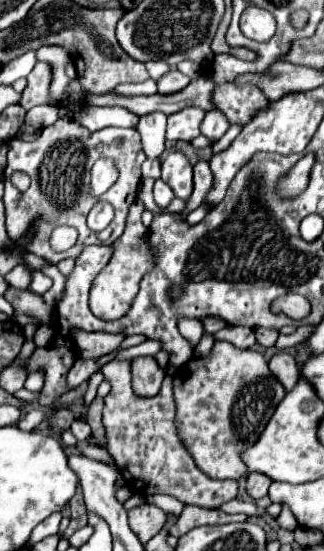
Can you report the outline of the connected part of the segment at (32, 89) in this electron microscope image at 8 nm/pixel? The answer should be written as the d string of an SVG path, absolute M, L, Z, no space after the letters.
M38 61L29 73L29 76L27 76L27 88L23 90L19 104L21 104L25 110L29 110L29 108L33 108L33 106L39 106L39 104L63 108L63 106L65 106L65 100L63 100L65 94L61 96L59 104L53 102L51 96L49 96L49 82L51 82L51 68L49 64Z

